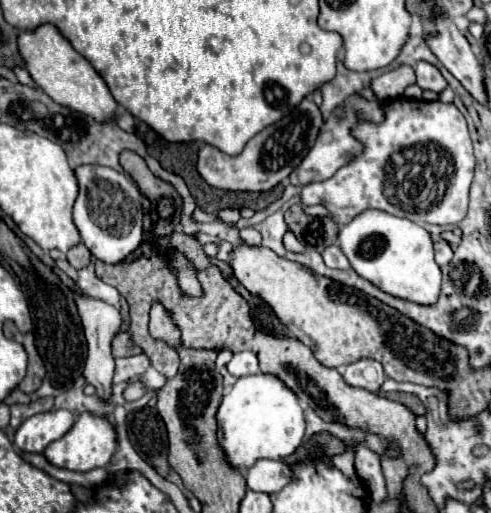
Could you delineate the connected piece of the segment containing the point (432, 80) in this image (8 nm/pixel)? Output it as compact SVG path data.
M417 62L415 64L415 74L417 74L417 84L423 90L433 90L433 92L441 92L447 86L447 80L441 76L441 72L429 64L429 62Z

